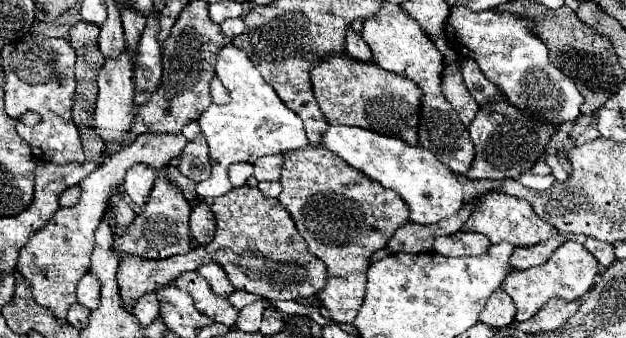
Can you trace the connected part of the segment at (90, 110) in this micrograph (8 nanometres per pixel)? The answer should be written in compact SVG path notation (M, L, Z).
M75 22L71 26L69 32L69 42L77 52L77 62L75 62L75 82L77 82L77 90L75 90L75 102L73 102L73 122L79 128L81 134L81 142L83 142L83 150L85 150L85 158L87 160L101 160L103 154L103 140L101 136L95 132L93 126L93 114L95 114L95 100L97 100L97 70L103 64L103 54L97 46L97 38L99 38L99 28L89 22Z

